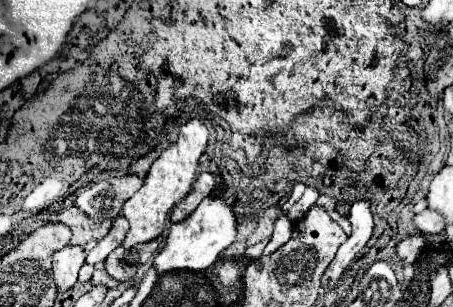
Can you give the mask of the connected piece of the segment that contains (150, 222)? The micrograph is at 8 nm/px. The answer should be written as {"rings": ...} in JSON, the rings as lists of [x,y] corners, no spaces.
{"rings":[[[191,119],[185,125],[181,125],[177,143],[173,143],[155,159],[155,163],[151,165],[143,181],[143,187],[123,205],[123,215],[131,223],[131,229],[123,241],[125,249],[131,249],[133,245],[139,245],[139,243],[153,241],[163,233],[171,209],[191,191],[191,185],[197,175],[197,163],[199,163],[199,157],[205,153],[207,139],[209,139],[207,127],[199,119]]]}

